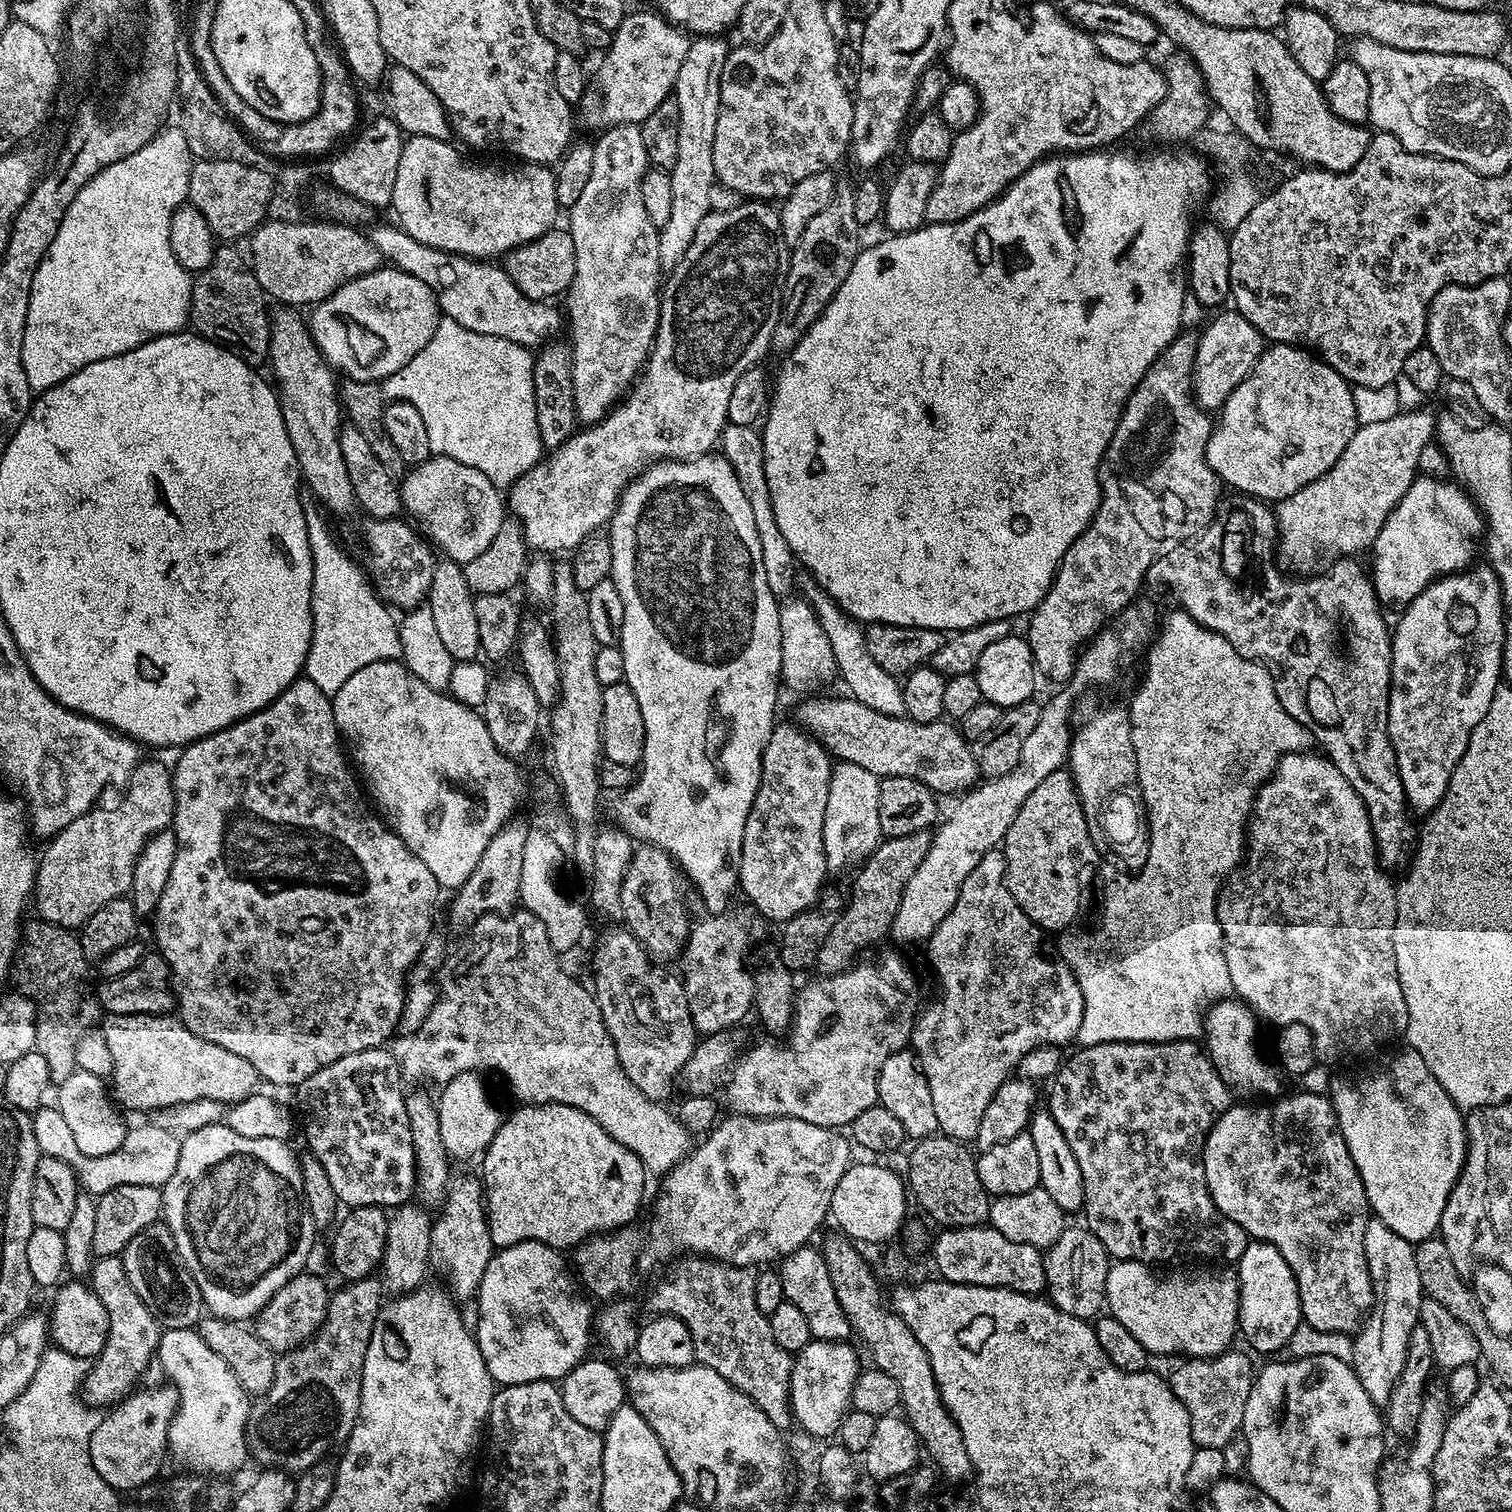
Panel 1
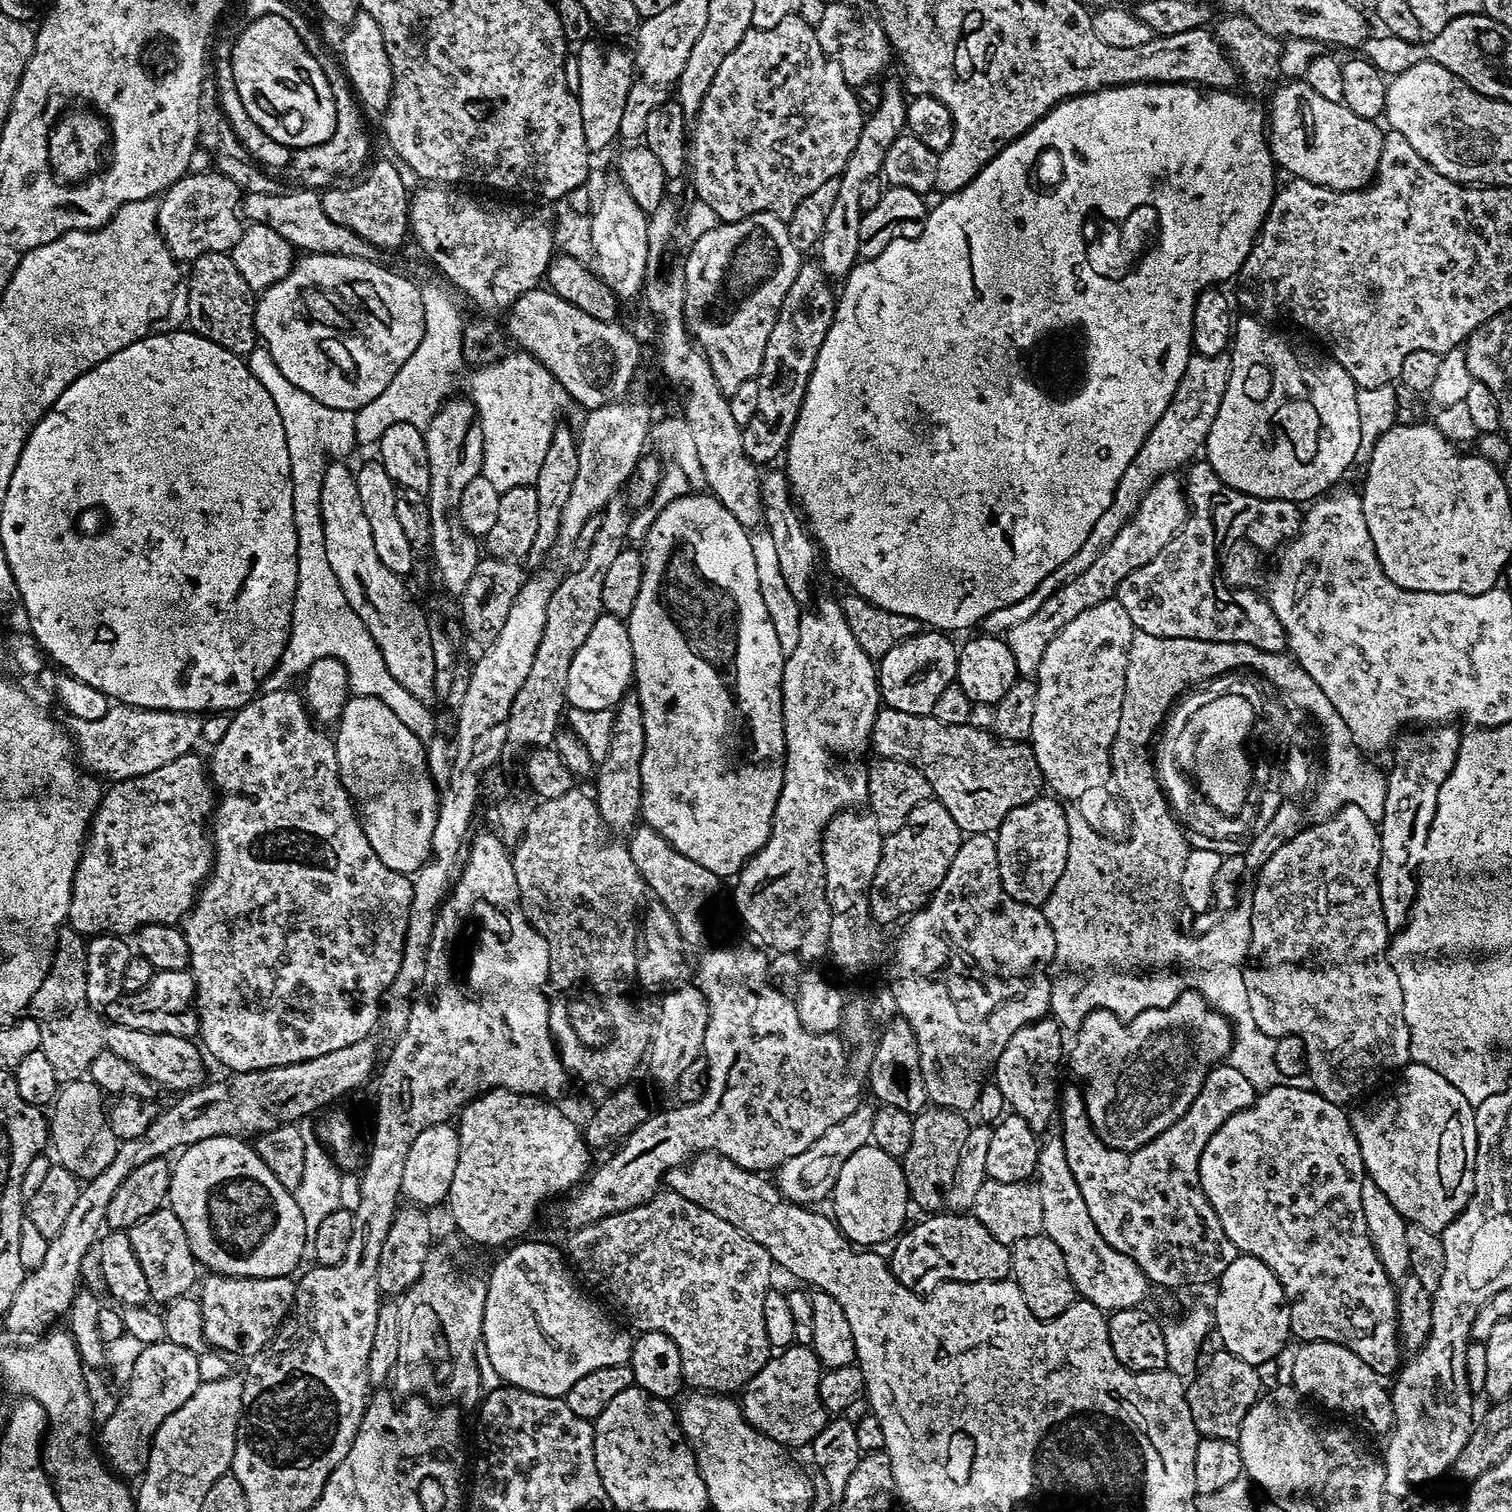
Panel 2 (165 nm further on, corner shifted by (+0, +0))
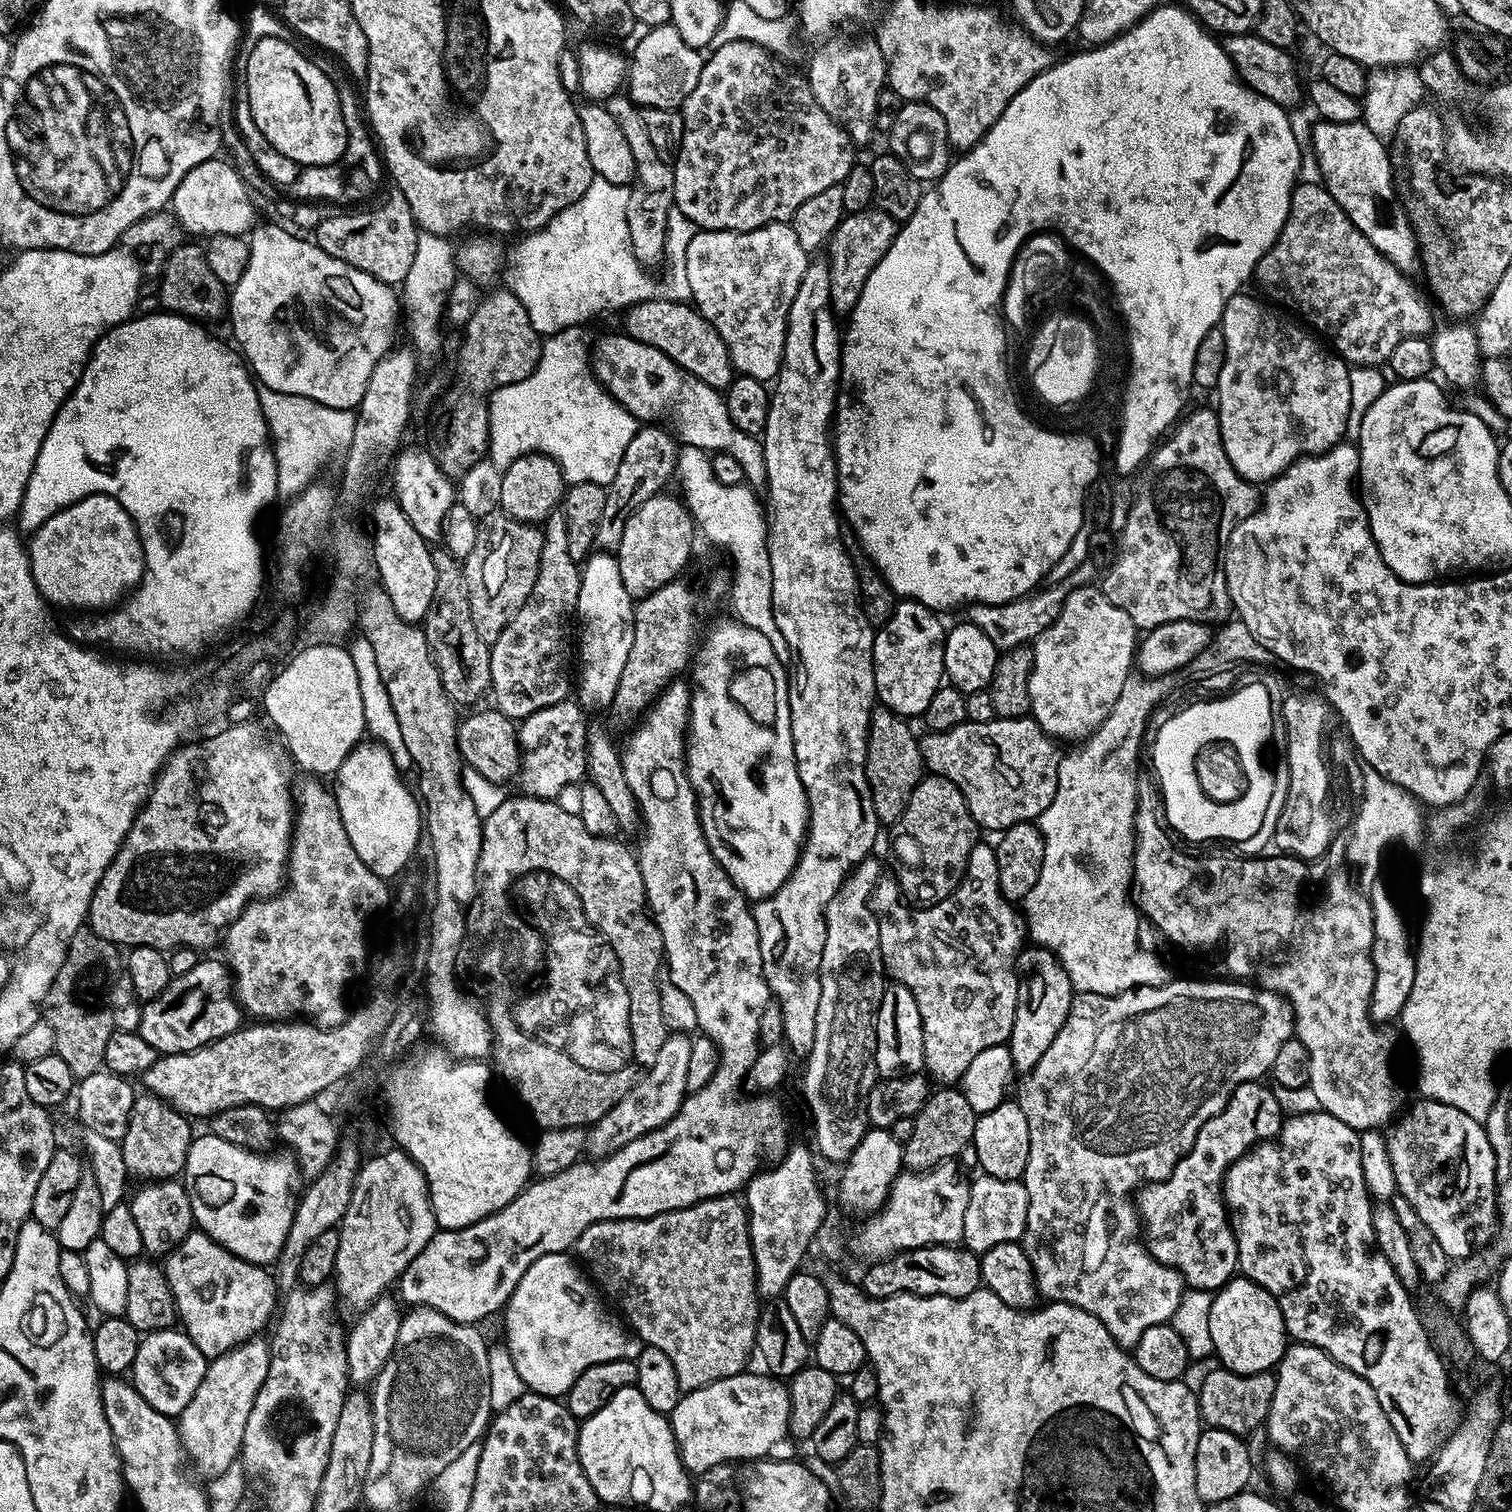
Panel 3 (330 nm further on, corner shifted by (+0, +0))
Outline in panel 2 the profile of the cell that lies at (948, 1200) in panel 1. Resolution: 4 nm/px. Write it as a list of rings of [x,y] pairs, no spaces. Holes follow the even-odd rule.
[[[925,1107],[924,1111],[915,1113],[914,1135],[910,1141],[910,1150],[902,1157],[904,1181],[913,1205],[925,1208],[925,1213],[936,1214],[940,1208],[949,1203],[949,1192],[955,1182],[955,1172],[958,1170],[958,1160],[961,1157],[962,1146],[970,1127],[965,1113],[955,1112],[949,1108]]]

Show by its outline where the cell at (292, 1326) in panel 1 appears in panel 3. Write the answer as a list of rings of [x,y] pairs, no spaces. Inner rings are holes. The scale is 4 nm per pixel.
[[[193,1230],[163,1257],[162,1269],[174,1294],[182,1330],[209,1358],[226,1354],[247,1340],[259,1337],[277,1309],[278,1287],[273,1273],[267,1267],[230,1254],[230,1250],[213,1242],[202,1231]]]

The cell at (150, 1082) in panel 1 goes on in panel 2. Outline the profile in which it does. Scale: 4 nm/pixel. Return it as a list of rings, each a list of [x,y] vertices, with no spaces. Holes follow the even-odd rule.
[[[109,1023],[104,1030],[104,1047],[114,1054],[122,1054],[126,1062],[137,1068],[153,1085],[173,1088],[183,1094],[205,1083],[202,1048],[195,1039],[174,1034],[154,1034],[146,1030],[130,1030],[130,1026]]]

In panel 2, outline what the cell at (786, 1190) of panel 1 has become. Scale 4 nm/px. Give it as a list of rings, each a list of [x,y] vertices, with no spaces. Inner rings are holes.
[[[861,1102],[838,1126],[830,1126],[814,1146],[802,1150],[794,1158],[784,1161],[774,1172],[774,1183],[779,1188],[780,1193],[791,1204],[802,1204],[805,1206],[816,1206],[819,1200],[827,1201],[832,1195],[832,1188],[836,1185],[838,1170],[842,1170],[842,1162],[854,1154],[862,1146],[866,1146],[872,1139],[872,1127],[874,1126],[874,1114],[876,1108],[868,1105],[868,1102]]]

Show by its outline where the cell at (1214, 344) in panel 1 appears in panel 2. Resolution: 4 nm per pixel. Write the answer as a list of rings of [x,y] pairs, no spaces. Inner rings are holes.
[[[1193,354],[1188,359],[1186,370],[1174,390],[1174,398],[1170,398],[1170,406],[1166,406],[1166,414],[1162,414],[1162,418],[1152,427],[1143,446],[1138,450],[1138,454],[1133,457],[1130,466],[1126,466],[1118,486],[1114,490],[1114,498],[1110,502],[1110,506],[1102,514],[1102,518],[1098,518],[1098,522],[1094,522],[1094,530],[1090,530],[1090,538],[1086,538],[1086,542],[1082,542],[1082,546],[1078,550],[1078,554],[1074,554],[1074,558],[1062,562],[1062,566],[1058,566],[1058,570],[1046,574],[1046,578],[1042,578],[1042,582],[1038,582],[1038,586],[1026,598],[1022,598],[1018,602],[1010,602],[1010,606],[1002,606],[1002,610],[990,610],[990,614],[986,614],[986,618],[982,621],[983,631],[987,635],[1003,637],[1010,630],[1010,626],[1018,626],[1018,622],[1038,614],[1036,604],[1042,606],[1042,602],[1046,602],[1046,598],[1050,598],[1050,594],[1054,594],[1063,584],[1068,584],[1078,574],[1088,570],[1091,563],[1098,559],[1098,554],[1102,554],[1102,550],[1106,550],[1106,546],[1110,546],[1110,542],[1114,542],[1118,530],[1136,512],[1141,496],[1156,483],[1157,479],[1175,471],[1174,468],[1179,464],[1187,465],[1197,455],[1195,452],[1199,448],[1201,451],[1207,445],[1208,431],[1218,414],[1222,394],[1230,382],[1231,369],[1232,362],[1227,355],[1197,356]]]

